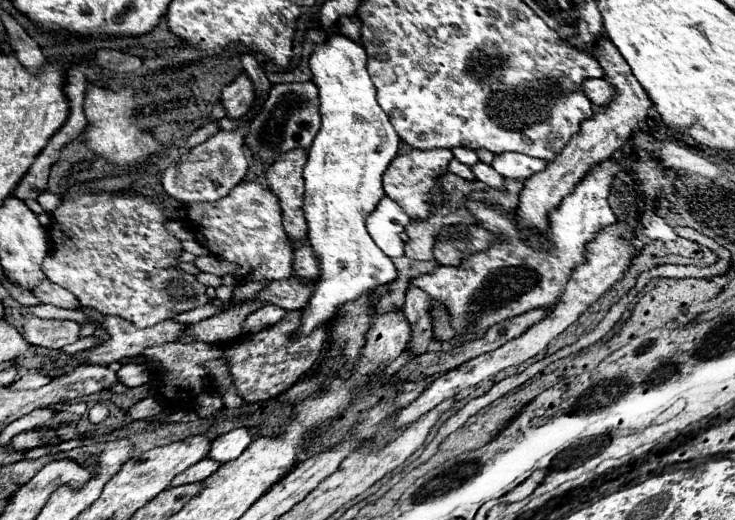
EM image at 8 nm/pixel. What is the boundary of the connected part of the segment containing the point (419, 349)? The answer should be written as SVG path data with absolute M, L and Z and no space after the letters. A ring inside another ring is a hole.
M408 284L406 288L406 300L404 300L404 314L408 322L412 322L412 342L408 344L416 354L426 352L430 340L432 340L432 318L430 318L430 296L414 286Z

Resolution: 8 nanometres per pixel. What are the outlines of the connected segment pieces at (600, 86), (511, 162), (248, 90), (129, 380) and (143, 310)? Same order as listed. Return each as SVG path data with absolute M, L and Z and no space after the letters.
M592 78L584 82L584 92L588 94L590 102L600 106L608 106L616 98L616 88L604 78Z
M504 152L498 154L492 162L492 168L502 174L504 178L516 178L516 180L526 180L528 176L544 170L548 166L546 160L542 158L532 158L520 152Z
M242 72L222 92L222 104L228 110L228 118L240 118L240 116L244 116L252 108L254 100L256 100L254 84L252 84L252 78L246 72Z
M128 362L124 364L120 370L118 370L118 378L122 384L134 388L134 386L140 386L140 384L146 384L148 382L148 376L150 376L150 370L146 370L142 364L134 364L134 362Z
M76 186L70 188L70 194L52 212L52 216L54 220L48 228L52 252L44 258L42 272L50 282L70 290L78 298L80 306L90 306L102 314L120 316L140 328L148 328L172 318L178 312L186 312L208 302L206 286L202 286L192 274L174 270L176 254L182 248L180 242L166 232L166 216L152 200L119 192L94 194Z

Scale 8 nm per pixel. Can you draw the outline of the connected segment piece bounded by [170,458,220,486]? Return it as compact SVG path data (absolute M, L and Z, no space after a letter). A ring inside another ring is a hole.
M202 458L200 462L196 462L194 466L190 466L190 468L184 470L182 474L178 474L178 476L170 482L170 486L182 486L182 484L200 482L200 480L208 478L212 472L216 472L218 466L220 466L220 464L218 464L216 460L212 460L212 458Z

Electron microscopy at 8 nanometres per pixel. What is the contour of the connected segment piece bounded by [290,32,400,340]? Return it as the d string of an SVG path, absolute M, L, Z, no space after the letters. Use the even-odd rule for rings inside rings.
M340 32L330 34L322 44L314 44L310 56L312 82L318 86L320 96L322 126L304 166L306 194L302 210L320 274L312 284L308 304L300 308L300 326L290 334L290 340L308 336L328 324L344 304L398 278L396 266L366 230L366 218L376 208L380 194L384 194L382 176L400 144L396 130L376 102L376 88L366 72L366 56L362 44Z

